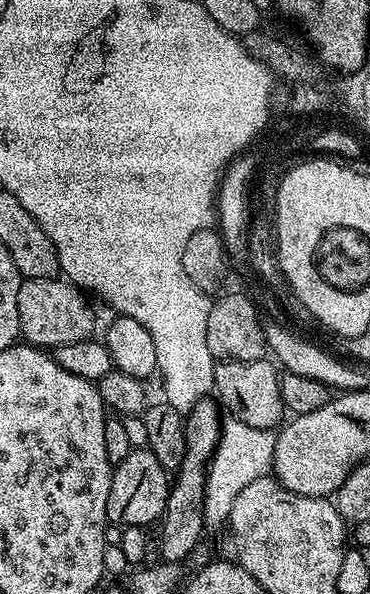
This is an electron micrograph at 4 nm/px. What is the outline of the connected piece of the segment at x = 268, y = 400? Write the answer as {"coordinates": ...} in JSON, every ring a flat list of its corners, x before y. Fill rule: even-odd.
{"coordinates":[[268,358,246,363,234,359,218,362,213,369,213,391,220,406,225,411,229,410,228,414,232,418,243,421,255,429,276,428,282,422,281,415,286,414,281,396,281,375]]}

